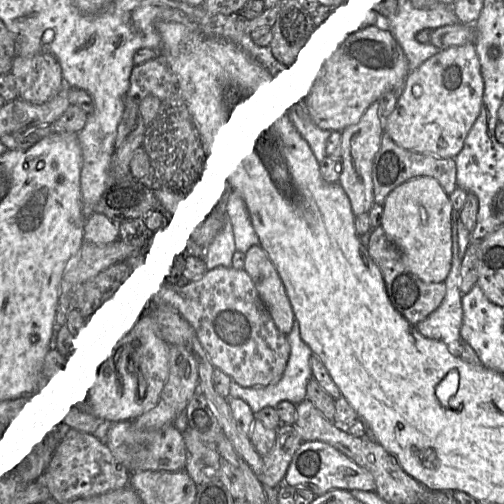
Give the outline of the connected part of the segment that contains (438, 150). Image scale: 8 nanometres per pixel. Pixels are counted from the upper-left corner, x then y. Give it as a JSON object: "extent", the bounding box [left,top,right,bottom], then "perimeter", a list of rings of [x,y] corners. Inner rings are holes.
{"extent":[384,43,484,158],"perimeter":[[[474,43],[451,46],[424,61],[408,73],[405,87],[398,98],[395,109],[384,121],[384,132],[401,148],[419,154],[431,154],[440,158],[455,158],[479,116],[484,93],[484,80],[480,60]],[[413,85],[422,87],[422,95],[415,97]]]}

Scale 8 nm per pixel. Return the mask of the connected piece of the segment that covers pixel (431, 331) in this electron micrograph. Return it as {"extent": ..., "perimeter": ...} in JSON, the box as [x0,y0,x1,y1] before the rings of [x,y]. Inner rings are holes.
{"extent":[416,211,463,357],"perimeter":[[[458,211],[452,212],[452,264],[445,279],[446,294],[440,306],[416,325],[420,334],[426,338],[444,342],[449,352],[460,357],[460,329],[462,326],[463,308],[460,291],[460,269],[462,259],[459,257],[457,223]]]}

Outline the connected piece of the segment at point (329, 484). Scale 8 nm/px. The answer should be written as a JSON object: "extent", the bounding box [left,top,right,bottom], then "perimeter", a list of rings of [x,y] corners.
{"extent":[283,441,375,496],"perimeter":[[[303,441],[294,453],[283,480],[290,486],[306,487],[316,496],[335,489],[375,491],[373,475],[367,469],[322,441]]]}

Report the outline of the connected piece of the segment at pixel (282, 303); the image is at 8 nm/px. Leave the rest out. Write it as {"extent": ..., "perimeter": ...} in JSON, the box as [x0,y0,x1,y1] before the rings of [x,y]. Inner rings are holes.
{"extent":[242,243,294,335],"perimeter":[[[260,243],[248,246],[242,267],[253,281],[277,329],[288,335],[292,329],[294,313],[284,284]]]}

